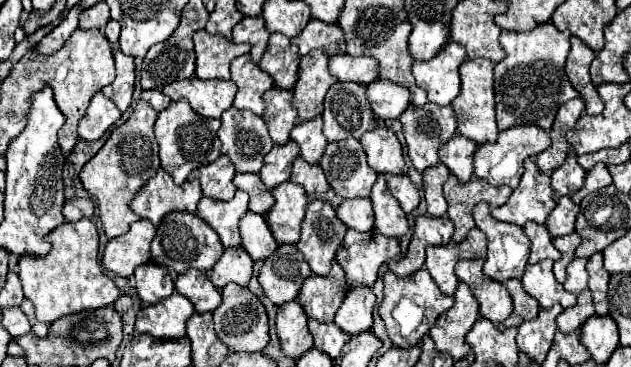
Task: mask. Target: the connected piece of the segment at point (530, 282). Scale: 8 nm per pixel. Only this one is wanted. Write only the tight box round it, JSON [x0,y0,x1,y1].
[522,260,576,308]

